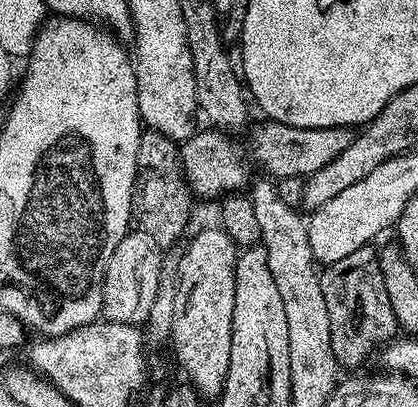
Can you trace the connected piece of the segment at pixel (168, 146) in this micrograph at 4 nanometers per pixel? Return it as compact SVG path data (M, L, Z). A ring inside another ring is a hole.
M143 132L140 147L136 147L134 194L130 200L130 220L137 232L146 233L159 247L167 247L186 229L190 221L192 194L182 176L180 149L164 134Z

